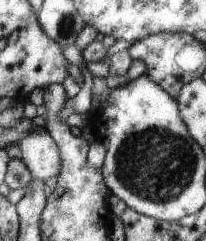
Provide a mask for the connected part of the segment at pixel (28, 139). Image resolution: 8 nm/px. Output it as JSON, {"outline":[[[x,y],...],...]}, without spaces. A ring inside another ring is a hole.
{"outline":[[[45,127],[27,134],[18,147],[33,178],[45,182],[62,170],[61,149]]]}

